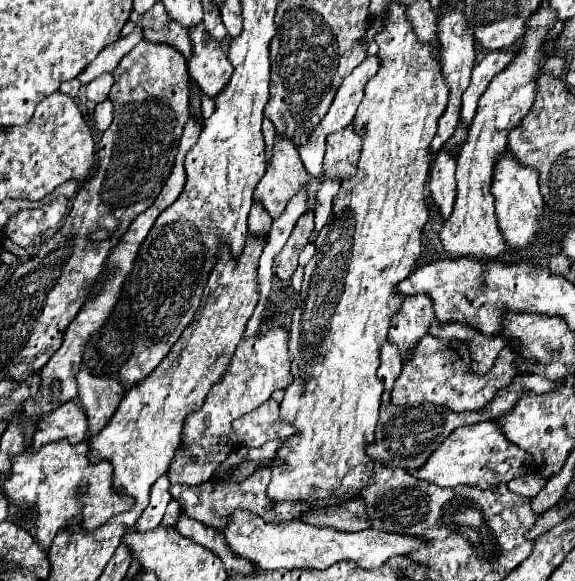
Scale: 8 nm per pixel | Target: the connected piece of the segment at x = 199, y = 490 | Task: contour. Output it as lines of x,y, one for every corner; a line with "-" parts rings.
259,467
253,475
249,475
243,481
215,481
209,479
201,485
171,485
169,491
173,495
173,499
177,499
181,503
181,511
209,527
221,529
221,525
225,525
225,517
229,517
229,513
237,511
237,509
249,509
251,513
257,513
257,517
263,517
263,521
275,523
275,521
287,521
287,519
295,519
299,517
303,511
309,509
309,505
303,503
283,503
283,505
273,505
267,501
267,485
271,479
271,469
269,467

